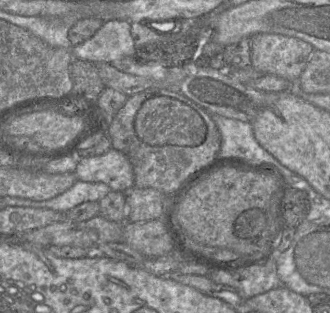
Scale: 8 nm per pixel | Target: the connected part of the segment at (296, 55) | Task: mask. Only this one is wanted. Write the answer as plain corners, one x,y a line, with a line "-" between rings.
258,33
251,37
251,66
292,83
300,78
313,51
311,44
295,37

